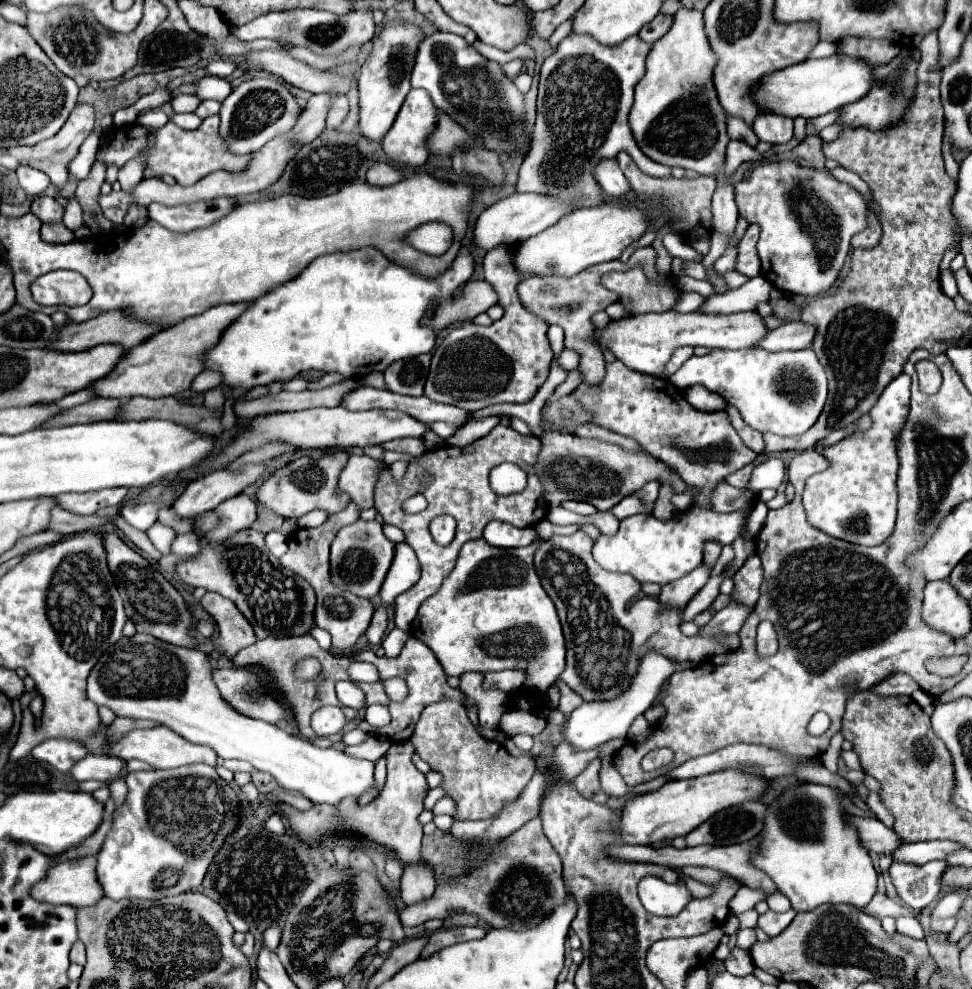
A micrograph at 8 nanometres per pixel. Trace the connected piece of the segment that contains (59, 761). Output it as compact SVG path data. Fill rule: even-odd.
M65 738L43 740L31 752L31 756L35 756L35 760L43 760L43 762L51 764L53 768L59 768L59 772L63 772L63 774L69 774L71 768L87 754L89 754L87 748L83 748L79 742L65 740Z

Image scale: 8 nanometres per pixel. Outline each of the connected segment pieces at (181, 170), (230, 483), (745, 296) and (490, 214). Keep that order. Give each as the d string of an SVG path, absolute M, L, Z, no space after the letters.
M209 116L203 120L203 124L189 132L178 127L171 120L155 130L155 146L147 158L147 166L155 172L155 176L163 176L163 174L171 174L179 184L183 186L191 186L197 180L201 180L203 176L215 172L215 170L239 170L247 166L247 160L251 158L247 156L231 156L231 152L215 152L221 146L221 140L217 136L217 128L219 128L219 116Z
M267 462L243 466L241 474L231 474L227 470L211 472L193 484L175 500L173 510L179 518L195 518L201 512L217 508L223 500L243 492L245 486L255 484L265 474Z
M751 278L737 290L729 290L725 294L715 294L707 300L707 304L701 308L701 312L715 312L715 314L731 314L731 312L743 312L743 310L755 310L757 302L769 300L771 284L763 278Z
M511 194L493 206L485 208L473 228L473 244L477 248L483 248L489 252L495 246L513 246L515 242L523 242L529 236L535 236L537 232L543 232L547 226L555 224L563 214L571 212L571 208L551 196L539 196L539 194Z

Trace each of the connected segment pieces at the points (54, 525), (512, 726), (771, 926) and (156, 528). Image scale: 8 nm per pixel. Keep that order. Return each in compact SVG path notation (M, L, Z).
M55 506L51 510L51 522L49 524L51 526L47 530L53 530L61 536L73 536L73 534L79 534L85 530L101 528L101 524L105 524L105 520L99 516L77 516L77 514L65 512L63 508Z
M513 706L507 708L501 716L501 732L505 732L509 738L517 736L517 734L529 734L535 736L545 728L545 718L539 718L531 712L523 712L523 710L515 710Z
M789 910L789 912L783 912L783 914L777 914L777 912L765 912L759 916L759 928L769 934L769 936L777 936L779 932L783 932L791 920L795 918L795 910Z
M159 520L147 530L147 536L149 536L149 540L151 540L151 544L163 554L163 556L167 556L167 554L171 554L171 544L173 544L173 540L177 538L177 532L171 528L171 526L163 526Z

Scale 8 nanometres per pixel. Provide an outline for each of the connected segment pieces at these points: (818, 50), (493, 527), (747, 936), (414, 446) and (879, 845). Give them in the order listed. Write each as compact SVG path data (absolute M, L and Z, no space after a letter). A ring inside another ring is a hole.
M819 42L819 44L811 50L809 58L827 58L827 56L833 56L833 54L835 54L835 44Z
M489 522L485 526L483 538L493 544L493 546L503 546L503 548L517 548L517 546L527 546L535 538L535 528L515 528L507 522Z
M739 930L739 932L737 932L737 946L739 946L739 948L743 948L743 950L749 952L749 948L751 948L755 942L757 942L755 930Z
M397 438L397 440L389 440L389 442L381 444L381 448L411 454L411 456L419 456L427 450L423 444L423 438Z
M849 816L847 820L851 820L857 826L863 846L867 846L869 850L873 850L877 854L893 854L895 848L899 848L903 844L899 834L895 830L883 826L879 820L857 818L857 816Z

